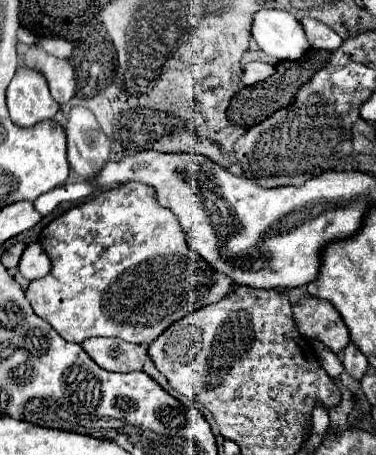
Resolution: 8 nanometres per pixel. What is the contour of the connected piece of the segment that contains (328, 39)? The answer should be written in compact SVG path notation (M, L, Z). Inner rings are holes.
M303 17L301 25L303 25L304 31L307 33L307 39L314 49L335 51L343 41L331 27L327 27L325 23L321 23L317 19Z

